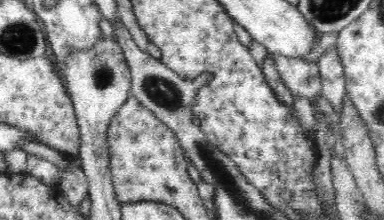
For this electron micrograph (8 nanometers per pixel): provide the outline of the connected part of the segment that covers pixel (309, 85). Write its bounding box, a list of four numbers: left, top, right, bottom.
[269,55,322,99]

